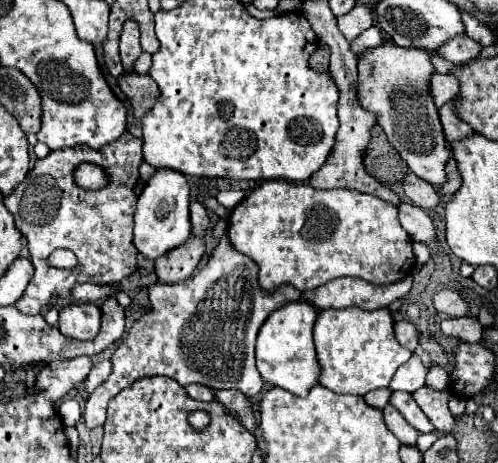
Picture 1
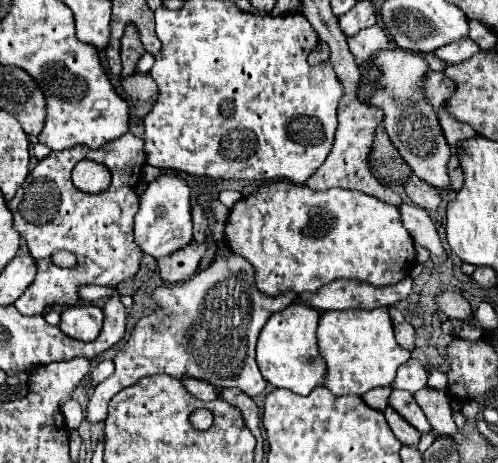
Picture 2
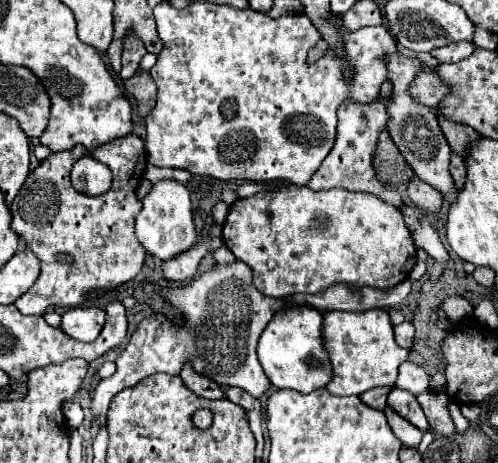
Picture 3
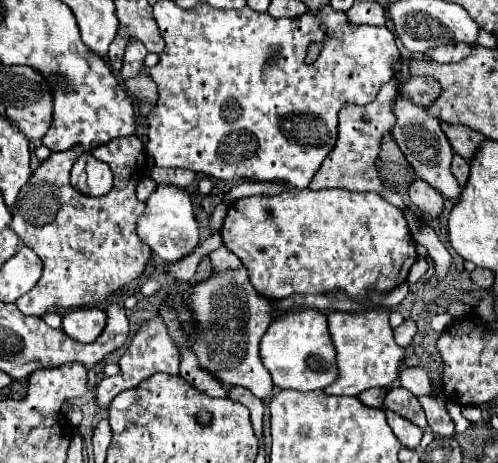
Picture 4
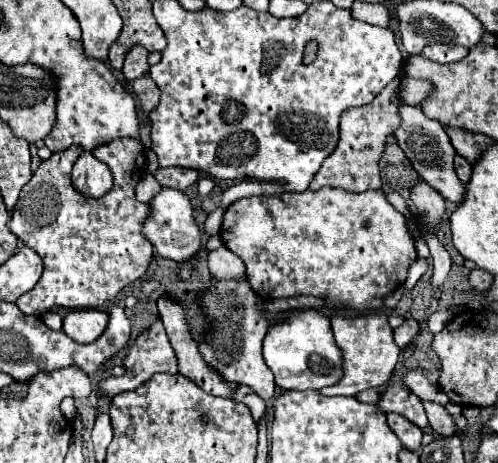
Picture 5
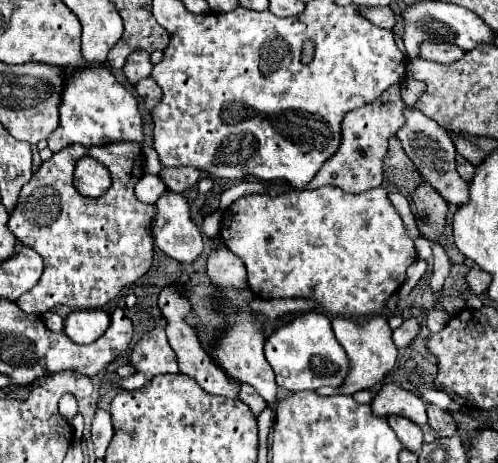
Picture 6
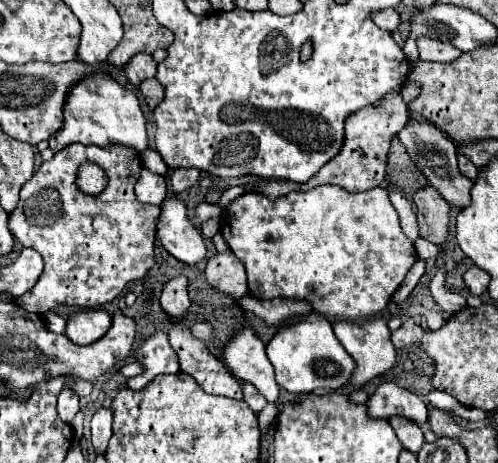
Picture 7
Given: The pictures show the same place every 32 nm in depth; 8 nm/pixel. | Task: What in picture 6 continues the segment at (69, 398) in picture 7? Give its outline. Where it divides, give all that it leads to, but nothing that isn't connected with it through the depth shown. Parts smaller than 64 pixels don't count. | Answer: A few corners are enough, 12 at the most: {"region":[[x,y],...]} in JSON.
{"region":[[76,396],[60,398],[60,416],[70,422],[78,414]]}

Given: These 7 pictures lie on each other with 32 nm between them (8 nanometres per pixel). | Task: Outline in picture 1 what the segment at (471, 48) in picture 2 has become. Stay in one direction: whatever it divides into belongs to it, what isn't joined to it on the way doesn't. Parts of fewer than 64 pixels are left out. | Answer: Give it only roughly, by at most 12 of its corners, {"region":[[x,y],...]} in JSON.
{"region":[[468,36],[450,40],[436,54],[452,64],[476,58],[482,50]]}

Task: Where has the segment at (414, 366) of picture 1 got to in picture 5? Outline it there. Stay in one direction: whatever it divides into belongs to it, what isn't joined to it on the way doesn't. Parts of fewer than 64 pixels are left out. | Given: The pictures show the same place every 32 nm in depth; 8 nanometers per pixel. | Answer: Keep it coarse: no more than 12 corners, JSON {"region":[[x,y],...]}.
{"region":[[420,370],[404,376],[404,382],[422,400],[442,406],[450,398],[438,386],[430,386]]}

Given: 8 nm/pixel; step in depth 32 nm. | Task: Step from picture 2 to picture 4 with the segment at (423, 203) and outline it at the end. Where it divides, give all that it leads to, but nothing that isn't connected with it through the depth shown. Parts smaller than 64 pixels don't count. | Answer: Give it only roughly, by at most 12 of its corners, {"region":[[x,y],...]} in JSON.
{"region":[[424,180],[410,186],[410,200],[424,222],[438,218],[444,198]]}

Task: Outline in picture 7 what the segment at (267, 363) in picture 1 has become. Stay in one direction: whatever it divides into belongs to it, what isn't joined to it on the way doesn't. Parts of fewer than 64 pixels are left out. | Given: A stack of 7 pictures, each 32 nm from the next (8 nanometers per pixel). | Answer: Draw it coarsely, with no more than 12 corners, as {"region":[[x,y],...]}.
{"region":[[324,316],[280,328],[266,354],[290,394],[350,384],[354,358]]}

